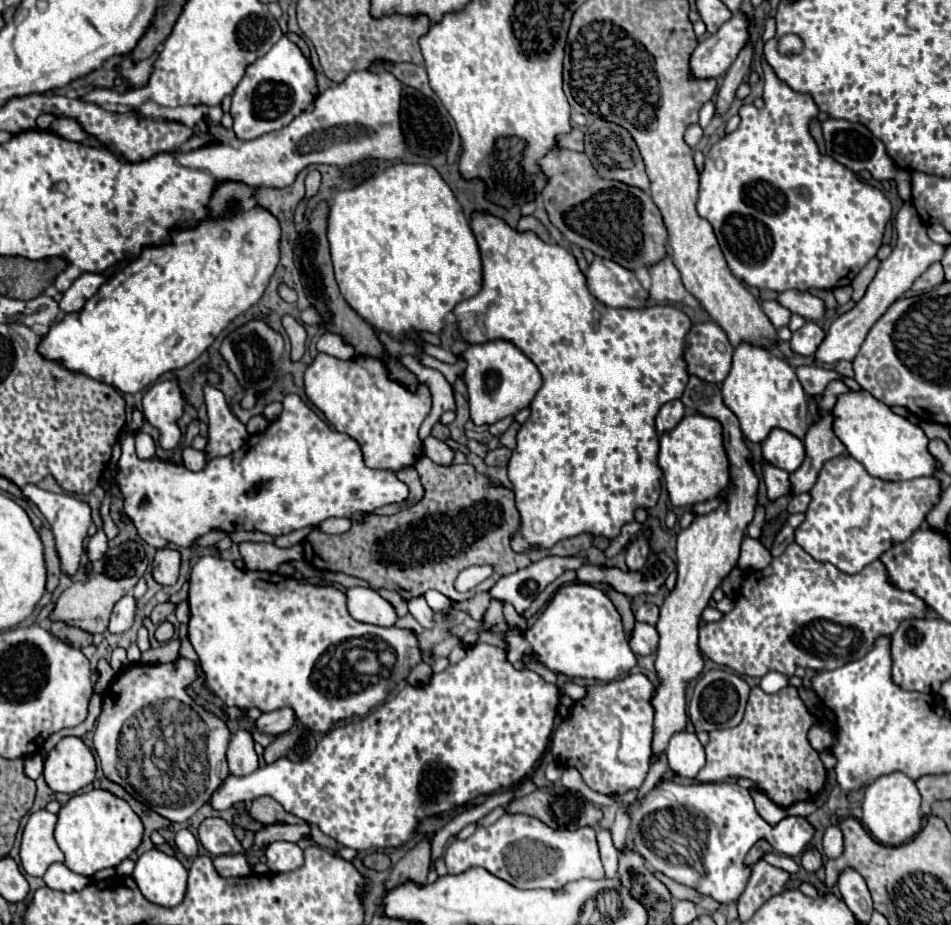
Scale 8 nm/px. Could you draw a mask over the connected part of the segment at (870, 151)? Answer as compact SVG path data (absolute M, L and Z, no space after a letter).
M827 119L823 125L823 137L825 137L825 151L829 157L833 157L837 163L845 165L847 169L859 173L863 169L867 169L873 179L877 181L891 181L897 173L893 161L889 159L889 155L885 153L883 143L861 123L851 123L851 121L843 121L843 119Z

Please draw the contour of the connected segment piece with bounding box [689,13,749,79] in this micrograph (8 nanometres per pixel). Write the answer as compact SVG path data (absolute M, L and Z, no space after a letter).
M741 13L733 15L715 35L705 37L695 47L689 59L689 71L693 79L717 79L721 77L733 59L737 57L739 49L749 39L747 21Z

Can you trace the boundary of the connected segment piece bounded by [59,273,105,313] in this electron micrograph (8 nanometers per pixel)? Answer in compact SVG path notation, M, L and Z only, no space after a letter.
M83 273L83 275L79 275L75 279L75 283L67 289L67 293L63 293L63 297L59 301L59 309L65 311L65 313L79 311L85 305L85 301L97 293L97 289L101 287L103 281L105 279L99 273Z

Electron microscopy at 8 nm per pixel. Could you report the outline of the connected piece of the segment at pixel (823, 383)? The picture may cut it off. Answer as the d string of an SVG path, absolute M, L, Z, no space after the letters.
M801 365L795 369L803 389L807 395L819 395L825 391L825 387L835 381L835 379L841 379L845 381L845 385L849 385L851 389L861 389L853 379L847 379L847 377L841 377L839 373L833 373L833 369L825 369L825 367L809 367L809 365Z

